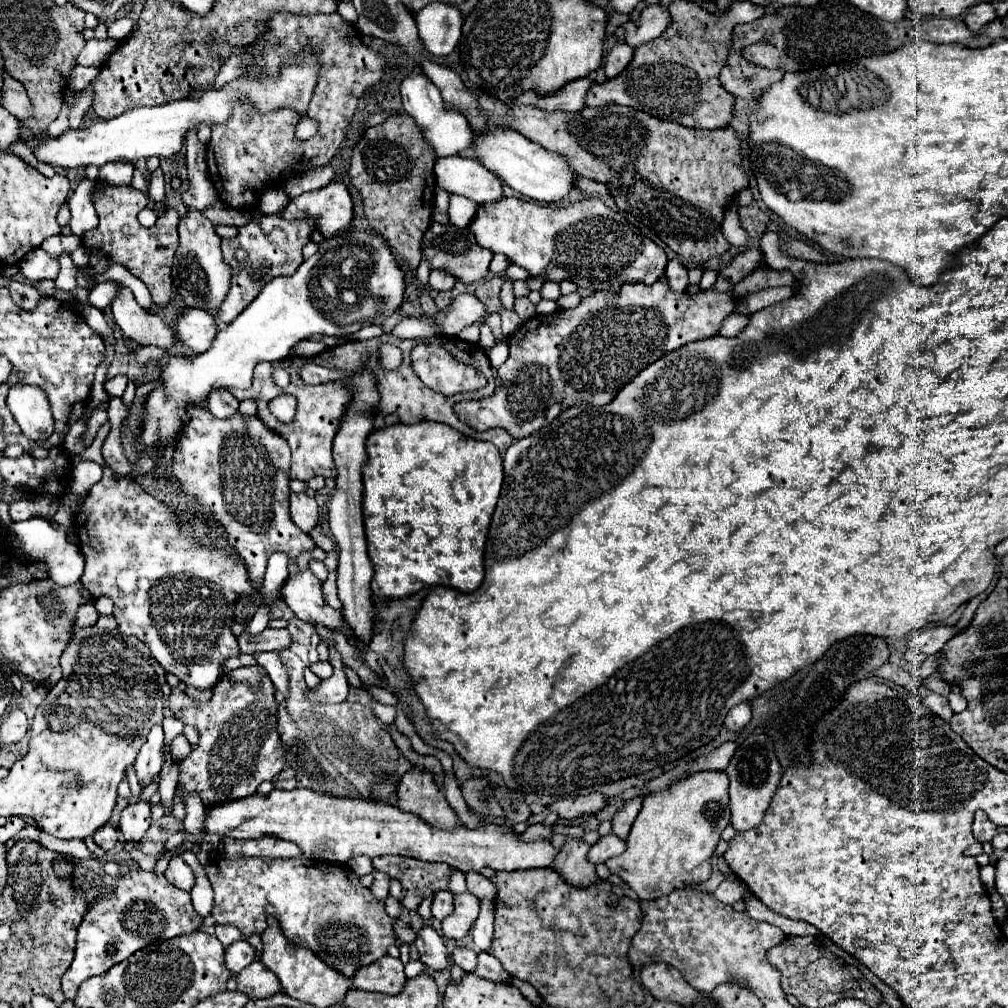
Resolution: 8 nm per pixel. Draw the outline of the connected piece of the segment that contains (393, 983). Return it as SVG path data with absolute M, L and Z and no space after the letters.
M383 956L375 964L359 968L353 976L353 988L383 992L383 994L399 994L407 976L403 972L403 962L393 956Z

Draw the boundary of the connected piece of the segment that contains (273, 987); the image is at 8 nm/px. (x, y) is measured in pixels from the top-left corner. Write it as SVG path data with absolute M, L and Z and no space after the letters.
M255 960L247 968L243 968L237 976L237 990L249 998L267 998L281 990L279 978L263 966L263 962Z

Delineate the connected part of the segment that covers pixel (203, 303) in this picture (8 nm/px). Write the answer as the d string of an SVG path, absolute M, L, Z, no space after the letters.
M189 210L187 216L179 220L179 248L175 252L175 264L171 272L173 282L187 306L211 312L215 320L217 320L221 302L227 296L227 288L231 288L231 268L227 268L219 244L221 244L221 238L215 234L213 224L201 212Z

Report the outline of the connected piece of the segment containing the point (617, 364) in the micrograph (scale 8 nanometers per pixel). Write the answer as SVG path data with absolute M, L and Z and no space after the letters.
M747 248L743 254L739 254L727 268L719 272L719 278L715 286L707 292L699 292L695 298L689 298L689 294L677 294L667 286L667 280L661 278L653 286L643 284L627 284L621 288L619 294L613 292L593 292L591 296L583 298L577 308L569 310L557 310L551 316L533 316L531 320L523 322L509 338L509 358L499 368L499 376L505 382L495 394L487 400L479 402L461 402L457 406L457 414L463 422L467 422L475 430L489 430L489 428L505 428L513 438L525 438L533 432L537 432L543 426L545 412L553 404L561 404L565 408L573 404L595 404L605 406L609 404L617 392L629 384L639 370L647 368L661 356L689 344L695 340L711 338L719 332L721 322L733 312L735 300L727 294L731 284L743 280L747 274L751 274L757 266L765 266L761 260L761 254L755 248Z

